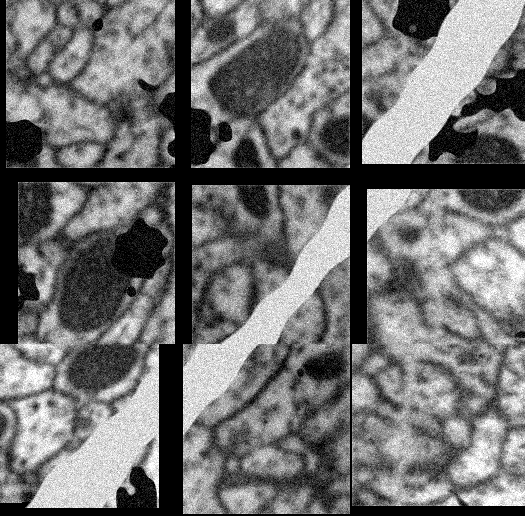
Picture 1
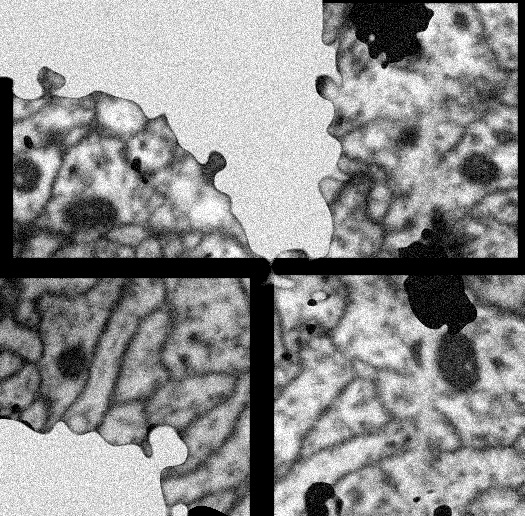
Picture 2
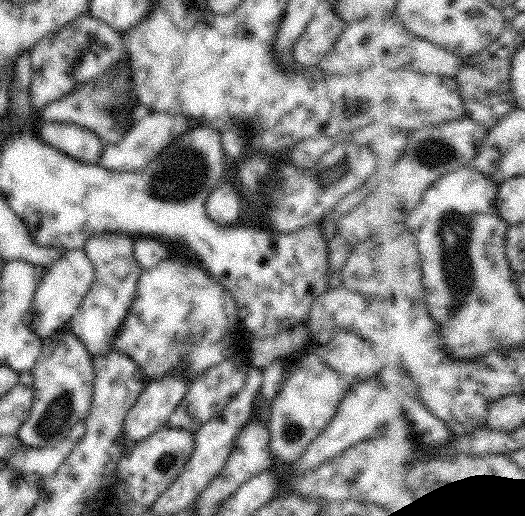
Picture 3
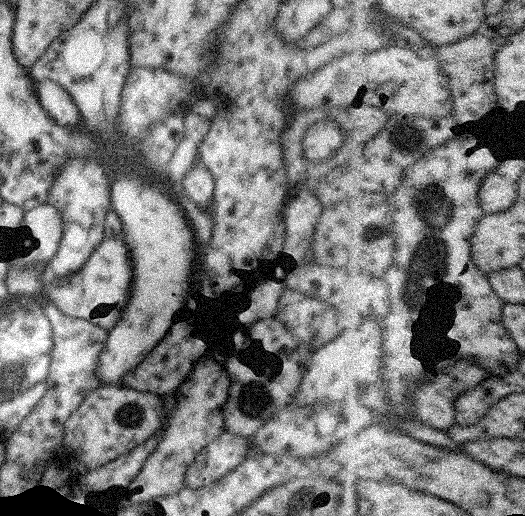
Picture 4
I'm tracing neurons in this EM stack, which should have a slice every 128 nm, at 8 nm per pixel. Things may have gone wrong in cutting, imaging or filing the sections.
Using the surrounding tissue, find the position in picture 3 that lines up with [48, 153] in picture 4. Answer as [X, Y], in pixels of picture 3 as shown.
[77, 197]

